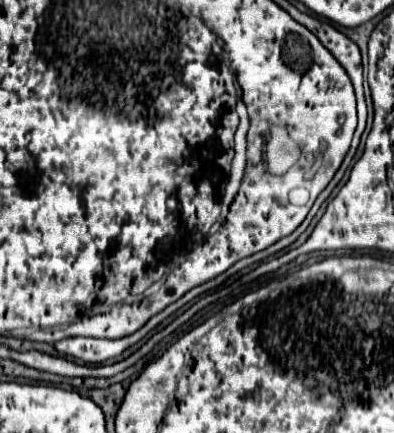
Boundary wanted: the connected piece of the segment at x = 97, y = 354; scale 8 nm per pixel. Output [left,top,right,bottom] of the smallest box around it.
[55,328,141,364]

